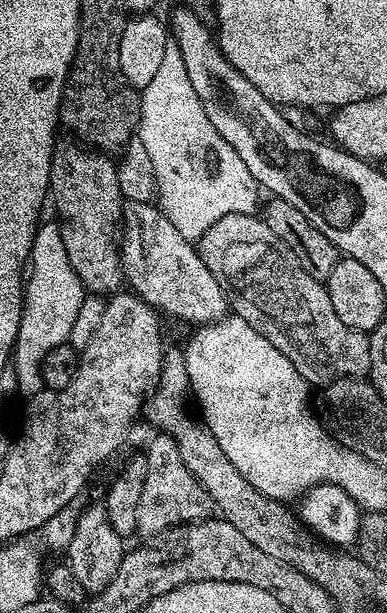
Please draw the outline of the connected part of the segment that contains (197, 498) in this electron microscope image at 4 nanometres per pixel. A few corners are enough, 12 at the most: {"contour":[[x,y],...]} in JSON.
{"contour":[[158,432],[144,450],[138,534],[209,519],[210,498]]}

